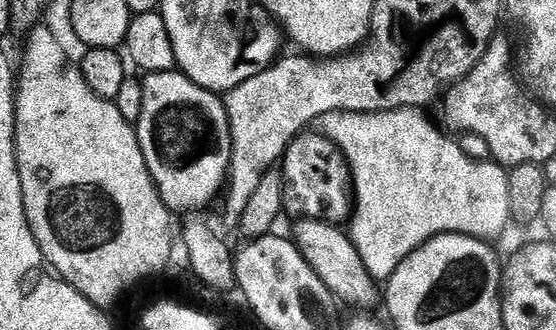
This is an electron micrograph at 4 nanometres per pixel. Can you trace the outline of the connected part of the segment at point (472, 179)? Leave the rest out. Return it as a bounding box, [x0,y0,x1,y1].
[323,108,511,282]

